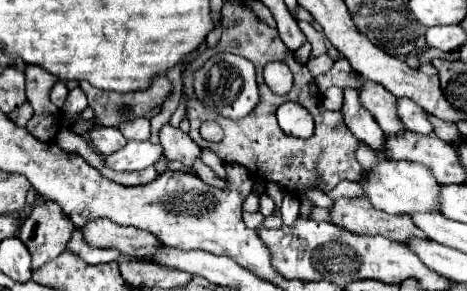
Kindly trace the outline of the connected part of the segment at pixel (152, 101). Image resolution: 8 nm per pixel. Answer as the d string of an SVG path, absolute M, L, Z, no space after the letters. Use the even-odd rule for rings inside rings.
M165 74L153 78L149 90L137 90L129 94L113 94L113 92L103 92L87 82L81 84L89 98L89 106L95 112L97 122L103 126L119 126L121 122L127 122L131 118L151 118L159 112L163 98L169 94L171 84Z

